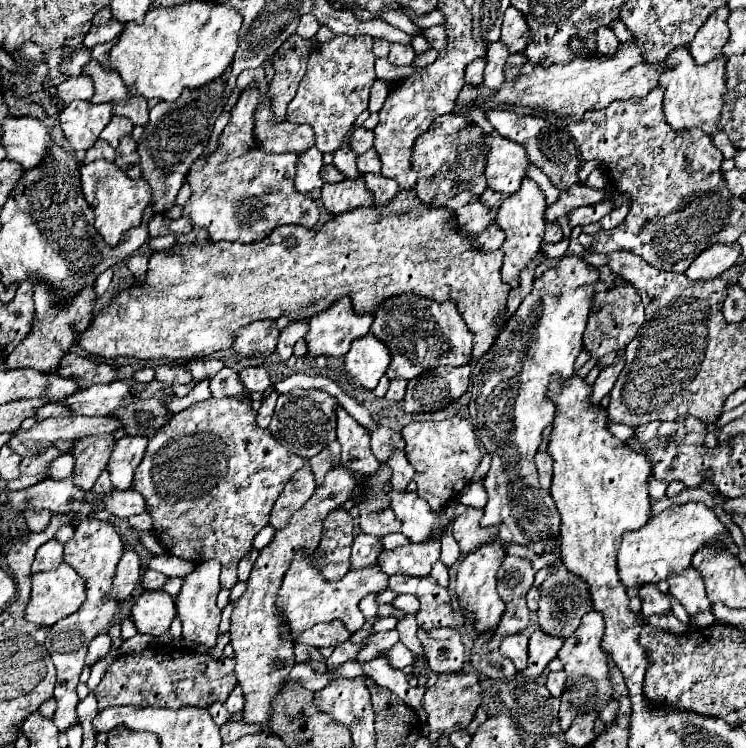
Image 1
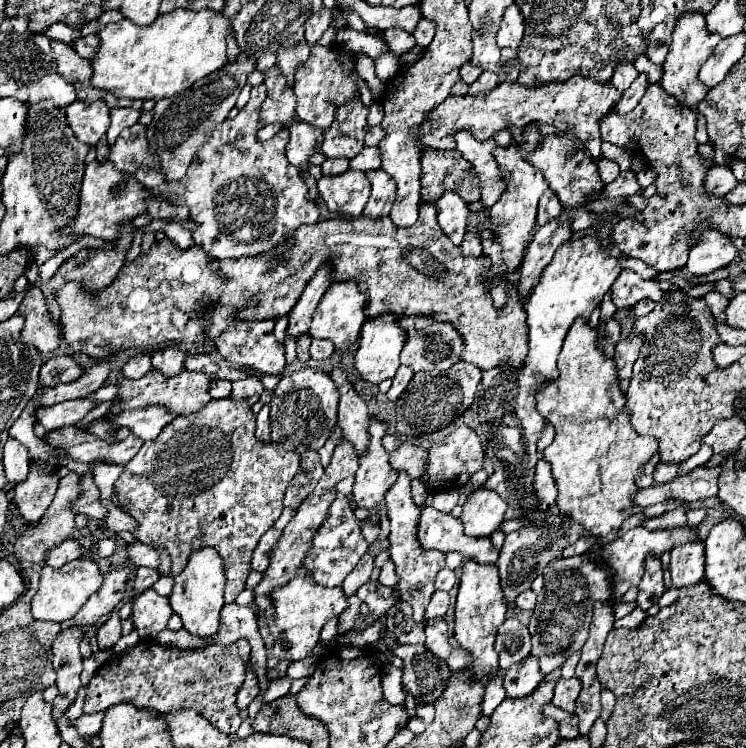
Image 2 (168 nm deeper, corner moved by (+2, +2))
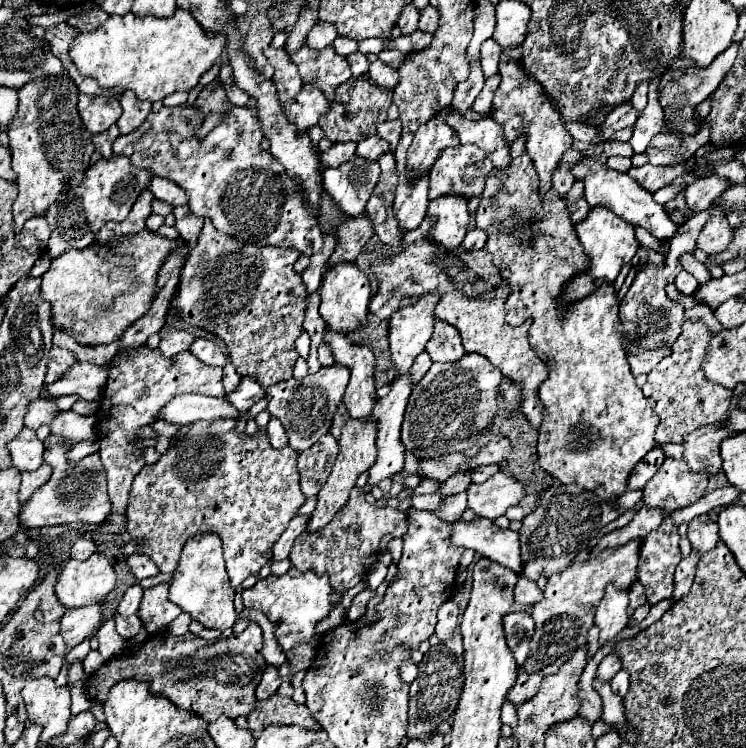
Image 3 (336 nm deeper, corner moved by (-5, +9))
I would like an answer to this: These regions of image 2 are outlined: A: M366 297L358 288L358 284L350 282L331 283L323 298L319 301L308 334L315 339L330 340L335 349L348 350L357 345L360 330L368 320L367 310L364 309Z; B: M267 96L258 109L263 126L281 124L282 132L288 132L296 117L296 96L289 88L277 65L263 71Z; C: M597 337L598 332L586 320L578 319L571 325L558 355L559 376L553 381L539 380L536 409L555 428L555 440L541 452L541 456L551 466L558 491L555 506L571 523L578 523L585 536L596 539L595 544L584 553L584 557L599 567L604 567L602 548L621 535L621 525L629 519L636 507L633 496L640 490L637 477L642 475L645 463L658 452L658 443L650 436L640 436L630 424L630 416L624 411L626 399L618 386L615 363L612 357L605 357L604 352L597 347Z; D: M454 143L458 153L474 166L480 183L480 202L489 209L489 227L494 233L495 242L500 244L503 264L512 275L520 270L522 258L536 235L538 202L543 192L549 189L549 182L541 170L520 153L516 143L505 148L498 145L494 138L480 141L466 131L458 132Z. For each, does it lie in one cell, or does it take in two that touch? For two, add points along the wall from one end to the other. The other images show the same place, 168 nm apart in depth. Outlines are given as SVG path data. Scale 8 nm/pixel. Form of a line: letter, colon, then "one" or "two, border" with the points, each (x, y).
A: one
B: one
C: one
D: two, border (498, 145), (492, 153), (498, 164), (499, 173), (506, 182), (506, 188), (489, 209)

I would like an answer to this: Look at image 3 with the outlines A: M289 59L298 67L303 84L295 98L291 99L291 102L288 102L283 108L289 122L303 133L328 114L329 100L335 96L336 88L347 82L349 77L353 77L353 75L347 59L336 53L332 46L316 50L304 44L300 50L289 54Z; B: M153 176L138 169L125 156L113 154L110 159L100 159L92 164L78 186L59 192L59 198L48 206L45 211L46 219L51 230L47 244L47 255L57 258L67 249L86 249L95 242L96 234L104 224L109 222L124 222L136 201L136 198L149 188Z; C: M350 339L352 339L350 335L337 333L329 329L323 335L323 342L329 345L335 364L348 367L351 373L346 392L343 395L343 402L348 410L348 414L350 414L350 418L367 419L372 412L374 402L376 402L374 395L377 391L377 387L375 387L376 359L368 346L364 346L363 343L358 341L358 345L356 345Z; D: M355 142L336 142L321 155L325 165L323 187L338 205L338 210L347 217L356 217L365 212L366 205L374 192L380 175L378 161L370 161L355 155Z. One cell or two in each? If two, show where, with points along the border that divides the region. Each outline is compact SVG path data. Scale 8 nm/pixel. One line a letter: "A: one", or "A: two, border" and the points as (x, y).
A: two, border (303, 83), (309, 82), (314, 84), (329, 99)
B: one
C: one
D: two, border (354, 155), (337, 166), (325, 168)

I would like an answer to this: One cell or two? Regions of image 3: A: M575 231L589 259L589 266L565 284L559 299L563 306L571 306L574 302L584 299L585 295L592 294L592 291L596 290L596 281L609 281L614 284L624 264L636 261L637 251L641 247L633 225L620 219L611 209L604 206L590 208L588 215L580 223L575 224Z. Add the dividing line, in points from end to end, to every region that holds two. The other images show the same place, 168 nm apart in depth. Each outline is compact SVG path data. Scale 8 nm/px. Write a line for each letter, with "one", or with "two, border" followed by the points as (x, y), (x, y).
A: one

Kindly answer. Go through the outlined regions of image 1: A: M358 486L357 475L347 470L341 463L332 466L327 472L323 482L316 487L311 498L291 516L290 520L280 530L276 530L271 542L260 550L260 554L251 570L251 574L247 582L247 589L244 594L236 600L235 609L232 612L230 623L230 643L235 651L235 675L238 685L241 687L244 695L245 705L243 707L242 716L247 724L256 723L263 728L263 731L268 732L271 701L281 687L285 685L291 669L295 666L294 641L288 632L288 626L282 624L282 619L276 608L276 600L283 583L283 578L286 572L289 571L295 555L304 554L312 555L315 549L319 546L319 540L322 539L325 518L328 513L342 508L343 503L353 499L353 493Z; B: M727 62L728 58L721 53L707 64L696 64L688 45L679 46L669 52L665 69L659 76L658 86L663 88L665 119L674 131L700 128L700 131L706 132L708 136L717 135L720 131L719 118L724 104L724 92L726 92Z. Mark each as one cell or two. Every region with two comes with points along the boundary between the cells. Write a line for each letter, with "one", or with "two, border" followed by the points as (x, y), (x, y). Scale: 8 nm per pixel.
A: one
B: one

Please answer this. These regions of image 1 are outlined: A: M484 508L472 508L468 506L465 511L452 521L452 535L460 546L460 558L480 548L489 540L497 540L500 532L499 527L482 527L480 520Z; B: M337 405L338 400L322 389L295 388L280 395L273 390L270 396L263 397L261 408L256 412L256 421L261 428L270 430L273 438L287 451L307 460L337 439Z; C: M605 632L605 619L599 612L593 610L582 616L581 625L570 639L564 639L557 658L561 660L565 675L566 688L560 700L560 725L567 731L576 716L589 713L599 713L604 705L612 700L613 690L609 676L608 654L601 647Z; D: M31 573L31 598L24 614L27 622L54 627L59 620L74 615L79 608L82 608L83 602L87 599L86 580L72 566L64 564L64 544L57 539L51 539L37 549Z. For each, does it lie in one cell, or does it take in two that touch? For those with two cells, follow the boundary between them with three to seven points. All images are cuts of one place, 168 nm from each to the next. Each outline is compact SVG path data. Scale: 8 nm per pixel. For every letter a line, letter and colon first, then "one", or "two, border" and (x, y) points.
A: one
B: two, border (280, 395), (276, 399), (268, 428)
C: one
D: two, border (63, 563), (53, 570), (32, 573)

